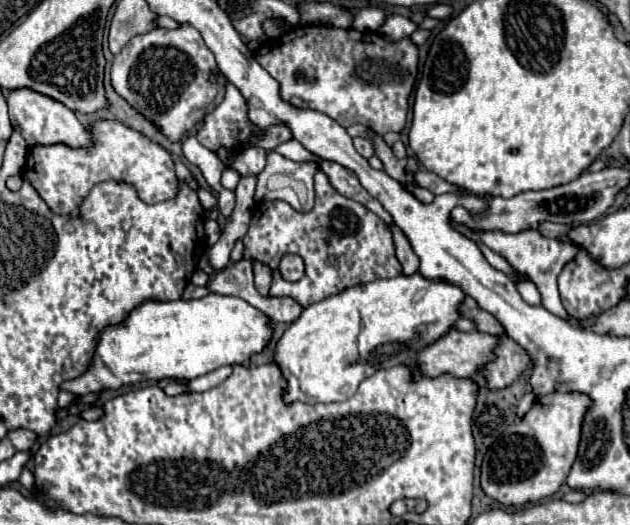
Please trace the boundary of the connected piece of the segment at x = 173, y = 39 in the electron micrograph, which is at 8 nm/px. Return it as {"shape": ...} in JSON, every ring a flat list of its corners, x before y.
{"shape":[[182,25,180,29,174,29,174,31,158,27,148,35,138,35,136,39,132,39,132,43,128,43,128,47,124,47,124,51,120,51,120,55,114,57,110,75,112,75,112,85,116,93,124,97,132,107,136,107,144,117,148,117,150,121,156,121,160,125,160,131,172,141,180,139,184,131,200,123,200,119,208,111,212,111,216,103,220,103,220,99,224,97,224,85,228,83,220,75,214,55,204,45,200,33,188,25]]}

